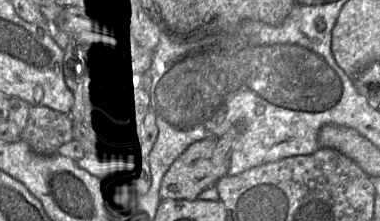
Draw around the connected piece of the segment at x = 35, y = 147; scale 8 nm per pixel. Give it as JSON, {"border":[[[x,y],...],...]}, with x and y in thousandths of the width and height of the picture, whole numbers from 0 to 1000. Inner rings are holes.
{"border":[[[89,484],[55,633],[97,697],[147,697],[161,661],[195,633],[192,538],[124,484]]]}

